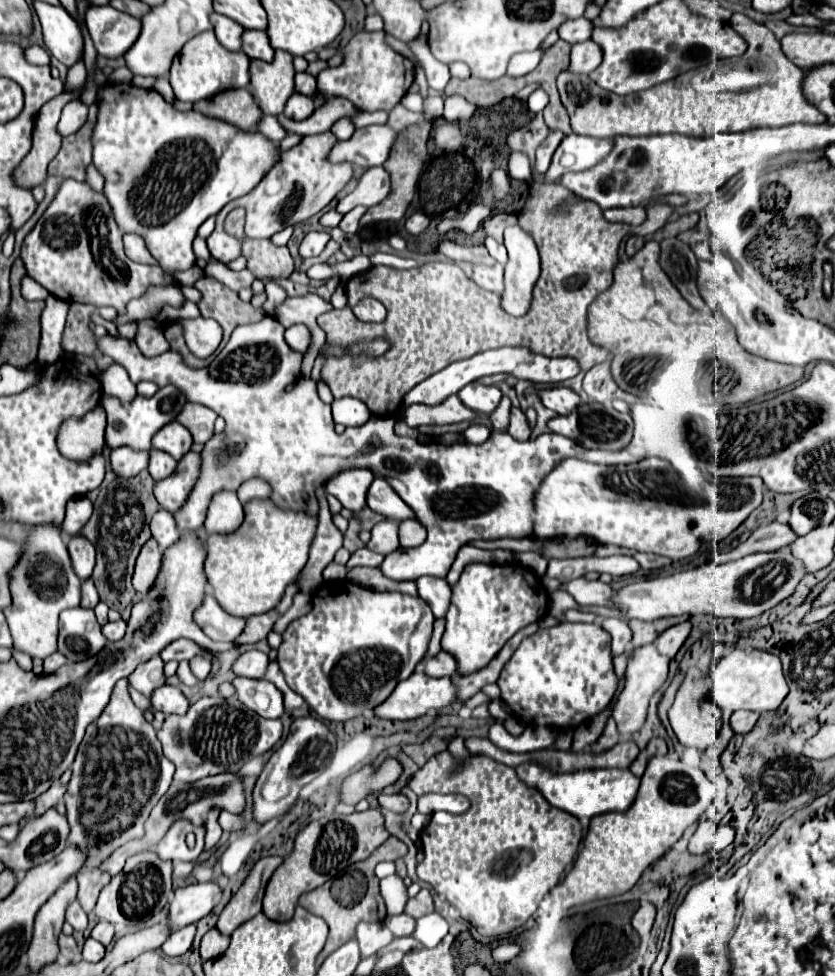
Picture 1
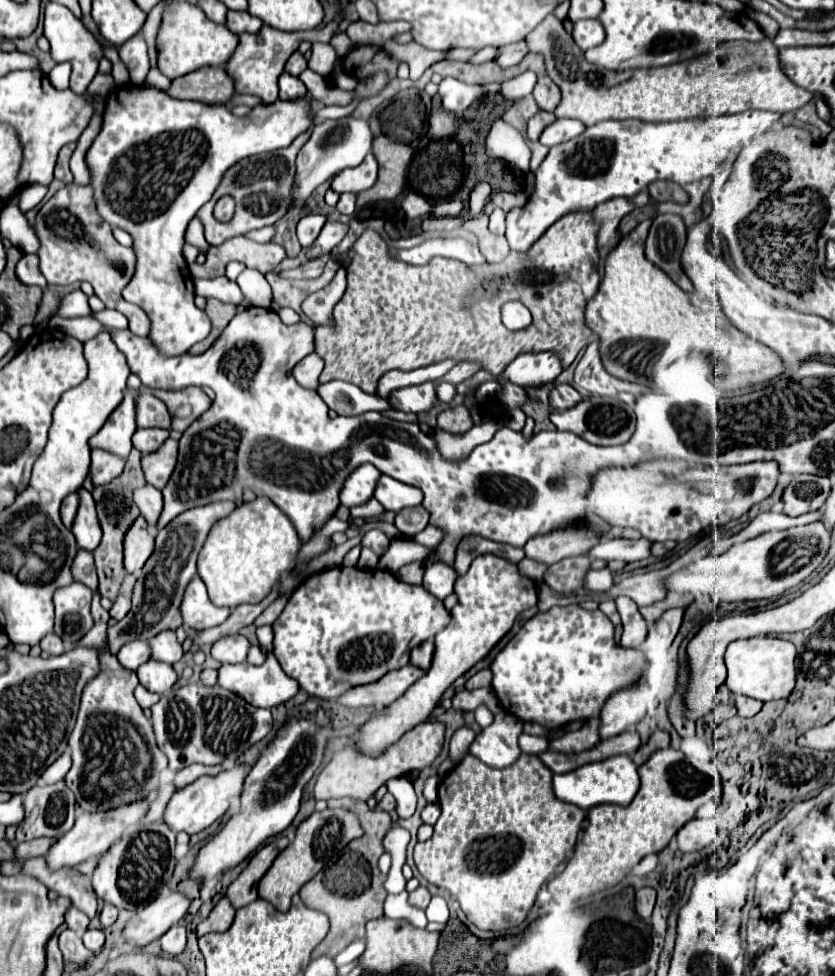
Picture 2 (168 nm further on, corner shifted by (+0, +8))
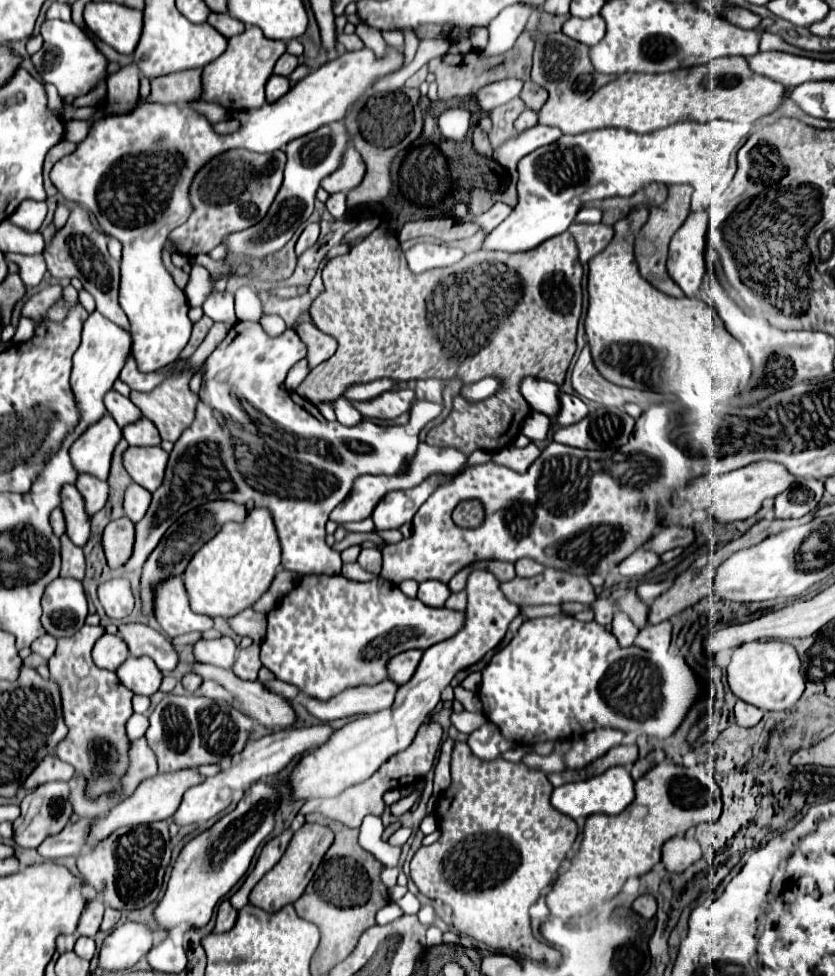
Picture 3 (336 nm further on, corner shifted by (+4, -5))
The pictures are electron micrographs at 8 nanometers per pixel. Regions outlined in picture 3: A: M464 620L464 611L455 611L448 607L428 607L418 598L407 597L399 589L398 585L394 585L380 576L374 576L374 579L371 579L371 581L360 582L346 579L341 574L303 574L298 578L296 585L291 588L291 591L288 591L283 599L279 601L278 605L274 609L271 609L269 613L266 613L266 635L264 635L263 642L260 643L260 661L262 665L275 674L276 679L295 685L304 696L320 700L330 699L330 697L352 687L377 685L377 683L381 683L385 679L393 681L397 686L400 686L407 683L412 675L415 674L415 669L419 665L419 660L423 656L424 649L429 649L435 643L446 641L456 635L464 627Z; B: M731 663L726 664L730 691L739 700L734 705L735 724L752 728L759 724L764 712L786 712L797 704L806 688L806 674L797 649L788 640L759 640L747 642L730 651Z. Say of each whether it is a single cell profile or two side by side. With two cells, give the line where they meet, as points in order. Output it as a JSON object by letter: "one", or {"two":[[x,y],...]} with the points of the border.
{"A":{"two":[[423,650],[411,648],[398,652],[385,665],[388,678]]},"B":{"two":[[739,700],[749,702],[763,712]]}}

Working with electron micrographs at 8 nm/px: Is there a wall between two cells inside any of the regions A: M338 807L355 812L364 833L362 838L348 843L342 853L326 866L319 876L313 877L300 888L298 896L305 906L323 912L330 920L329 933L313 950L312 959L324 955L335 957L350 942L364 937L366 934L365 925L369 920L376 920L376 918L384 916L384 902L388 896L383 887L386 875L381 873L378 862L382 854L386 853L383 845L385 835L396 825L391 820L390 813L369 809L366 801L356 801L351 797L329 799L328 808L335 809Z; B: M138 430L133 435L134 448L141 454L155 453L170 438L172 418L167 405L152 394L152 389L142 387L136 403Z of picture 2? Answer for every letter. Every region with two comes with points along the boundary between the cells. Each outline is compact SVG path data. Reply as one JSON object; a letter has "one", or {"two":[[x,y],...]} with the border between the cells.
{"A":"one","B":{"two":[[138,428],[160,427],[168,431]]}}

